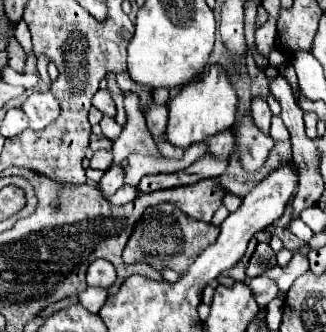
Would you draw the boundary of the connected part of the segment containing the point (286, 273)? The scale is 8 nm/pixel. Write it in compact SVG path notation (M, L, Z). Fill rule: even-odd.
M300 254L300 256L298 256L298 262L292 260L286 268L282 268L282 266L274 266L274 268L266 270L266 276L274 278L277 286L280 286L281 292L287 293L288 288L292 286L292 282L294 282L298 276L306 274L308 270L310 270L310 268L308 268L308 258L306 258L304 254Z

